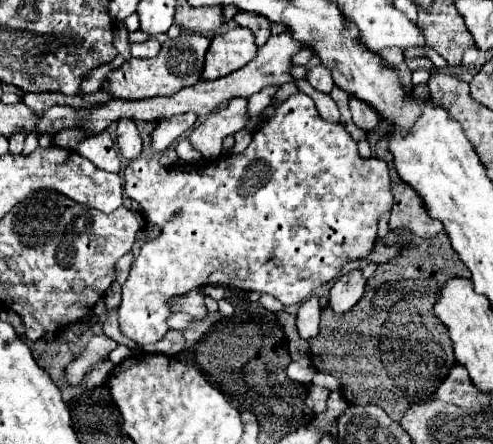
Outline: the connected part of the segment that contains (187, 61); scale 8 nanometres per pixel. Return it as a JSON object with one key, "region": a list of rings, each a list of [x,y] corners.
{"region":[[[183,31],[177,39],[163,43],[161,53],[155,59],[129,59],[121,67],[113,69],[103,83],[103,91],[109,91],[117,99],[151,99],[157,95],[171,95],[179,89],[191,87],[201,81],[201,69],[211,39],[193,31]]]}

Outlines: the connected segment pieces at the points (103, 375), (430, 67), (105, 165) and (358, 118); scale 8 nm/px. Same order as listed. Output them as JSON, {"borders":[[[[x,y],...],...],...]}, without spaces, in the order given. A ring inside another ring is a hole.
{"borders":[[[[107,360],[105,363],[100,363],[93,369],[85,378],[86,391],[93,391],[95,387],[98,387],[109,376],[114,368],[114,364]]],[[[415,57],[415,59],[405,59],[405,65],[411,69],[411,71],[417,71],[417,69],[425,69],[429,73],[435,71],[435,65],[429,61],[429,57]]],[[[105,129],[105,133],[97,133],[97,137],[87,137],[75,149],[77,149],[77,153],[87,157],[91,163],[95,163],[101,169],[107,169],[111,173],[119,173],[119,169],[121,169],[119,147],[111,139],[107,129]]],[[[349,97],[349,109],[353,115],[353,123],[365,131],[371,131],[379,123],[379,113],[357,97]]]]}

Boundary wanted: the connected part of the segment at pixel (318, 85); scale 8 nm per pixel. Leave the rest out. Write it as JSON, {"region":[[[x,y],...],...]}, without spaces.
{"region":[[[319,65],[319,67],[309,69],[307,81],[309,81],[317,91],[323,91],[323,93],[329,93],[331,87],[333,87],[333,75],[329,73],[329,69],[325,69],[325,65]]]}

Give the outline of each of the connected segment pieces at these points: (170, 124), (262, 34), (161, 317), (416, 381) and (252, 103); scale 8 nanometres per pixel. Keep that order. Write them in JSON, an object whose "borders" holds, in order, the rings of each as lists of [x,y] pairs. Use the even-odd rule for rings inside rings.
{"borders":[[[[184,113],[173,115],[173,117],[167,117],[167,119],[161,119],[157,121],[153,133],[151,133],[151,147],[155,151],[167,151],[167,147],[179,139],[185,131],[191,129],[193,121],[197,117],[193,113]]],[[[237,11],[235,21],[241,27],[249,27],[255,33],[255,41],[257,41],[259,47],[265,45],[265,41],[271,35],[271,23],[269,23],[269,19],[267,17],[261,17],[257,13],[241,13],[241,11]]],[[[303,91],[291,95],[287,101],[283,103],[275,103],[275,113],[265,119],[261,123],[261,127],[253,133],[253,139],[249,143],[249,147],[243,153],[237,155],[225,155],[219,157],[211,163],[211,173],[205,173],[205,177],[193,177],[193,169],[177,169],[177,165],[169,165],[163,167],[157,159],[147,159],[147,157],[137,157],[133,159],[127,169],[125,169],[125,193],[135,199],[143,213],[147,215],[147,219],[151,223],[155,223],[157,227],[161,227],[159,237],[145,241],[133,267],[131,267],[131,275],[129,279],[123,283],[123,301],[119,305],[119,327],[121,333],[125,337],[129,337],[131,341],[135,341],[137,345],[149,345],[159,341],[167,331],[167,323],[165,319],[171,315],[171,311],[167,309],[167,301],[175,295],[183,295],[191,289],[199,289],[203,285],[229,285],[229,287],[239,287],[245,291],[259,291],[259,293],[271,293],[275,299],[279,299],[283,305],[295,305],[305,301],[305,297],[309,297],[319,285],[337,279],[343,265],[351,259],[359,259],[359,257],[367,257],[369,251],[375,245],[377,239],[377,223],[379,217],[391,209],[393,205],[393,193],[391,193],[391,179],[389,179],[389,169],[385,165],[385,161],[379,161],[377,157],[369,157],[363,159],[357,151],[357,141],[345,131],[345,127],[341,123],[331,123],[325,121],[313,99],[309,95],[305,95]],[[221,273],[223,279],[211,279],[211,275]]],[[[425,249],[421,259],[407,261],[411,265],[407,281],[381,279],[381,285],[367,289],[361,301],[349,309],[349,313],[333,313],[333,309],[321,309],[321,331],[317,337],[309,339],[311,345],[311,363],[317,371],[339,377],[341,393],[349,405],[367,405],[377,403],[393,421],[401,421],[405,409],[411,403],[425,401],[445,379],[447,371],[455,365],[453,361],[453,343],[449,341],[447,327],[435,317],[433,303],[439,297],[443,283],[451,275],[469,277],[469,269],[451,249],[451,255],[433,255],[435,251]]],[[[273,85],[273,87],[265,87],[261,93],[253,95],[253,97],[249,99],[249,113],[247,113],[247,117],[249,117],[249,119],[257,119],[257,117],[261,115],[261,111],[269,105],[269,101],[271,101],[271,97],[275,95],[277,89],[279,89],[277,85]]]]}

